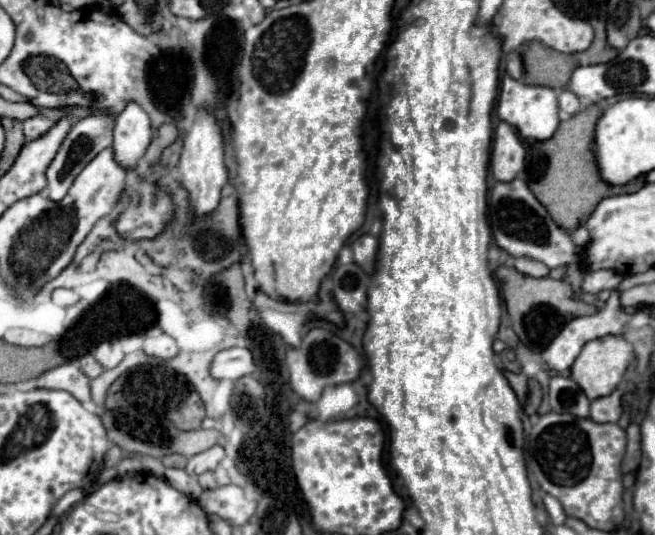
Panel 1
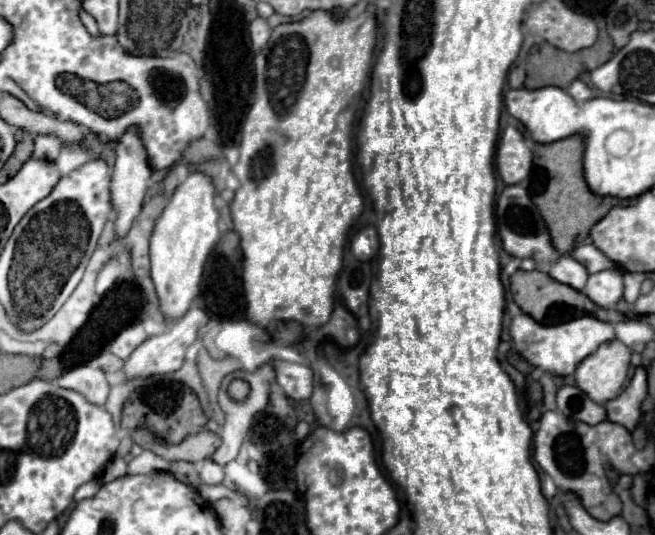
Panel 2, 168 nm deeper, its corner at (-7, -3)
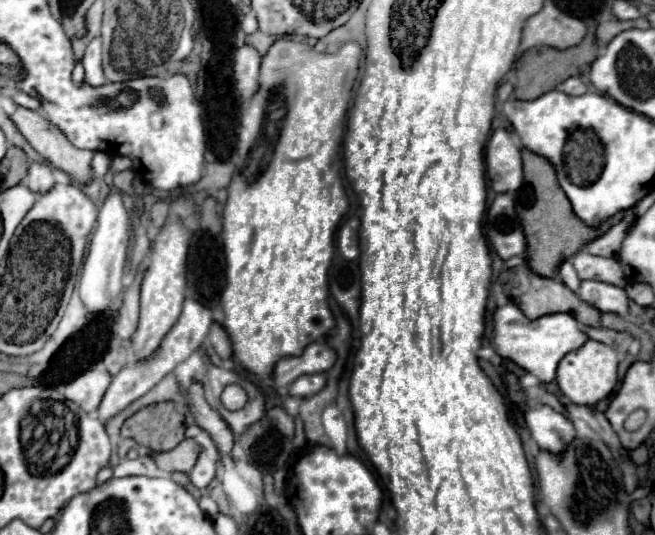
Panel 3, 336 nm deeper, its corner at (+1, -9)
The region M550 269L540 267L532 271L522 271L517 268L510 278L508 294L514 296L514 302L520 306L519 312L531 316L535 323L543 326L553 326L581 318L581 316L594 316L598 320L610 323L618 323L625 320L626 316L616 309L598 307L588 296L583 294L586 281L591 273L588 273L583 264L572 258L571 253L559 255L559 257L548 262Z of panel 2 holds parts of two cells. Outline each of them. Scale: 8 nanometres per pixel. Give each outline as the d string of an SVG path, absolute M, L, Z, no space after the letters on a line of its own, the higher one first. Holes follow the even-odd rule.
M571 253L560 254L559 257L548 262L547 266L550 266L550 269L546 270L549 276L578 291L584 290L591 274L583 264L572 258Z
M540 267L532 271L522 271L517 268L510 278L509 296L514 296L514 302L520 306L519 312L531 316L535 323L543 326L553 326L581 318L581 316L594 316L598 320L618 323L625 320L626 316L616 309L598 307L583 291L575 290L571 286L554 280L546 270L540 272Z

